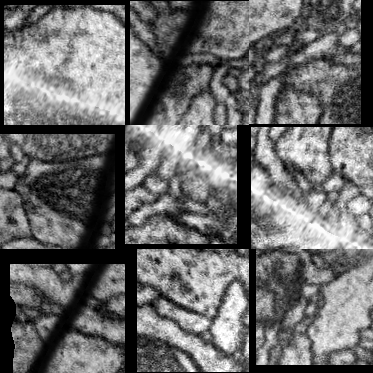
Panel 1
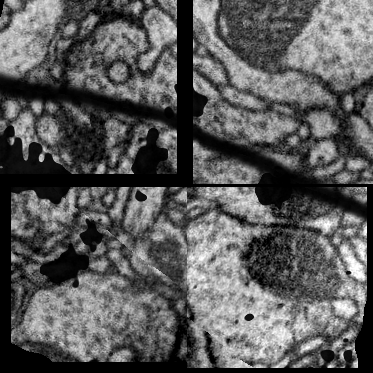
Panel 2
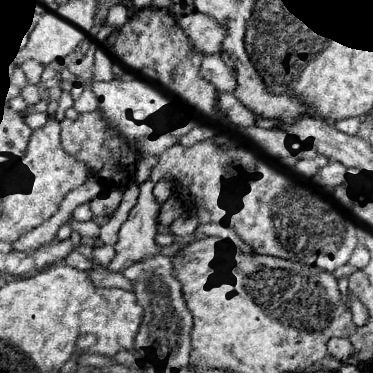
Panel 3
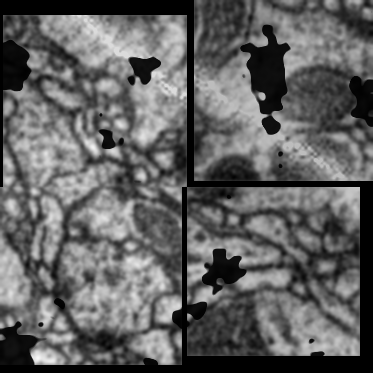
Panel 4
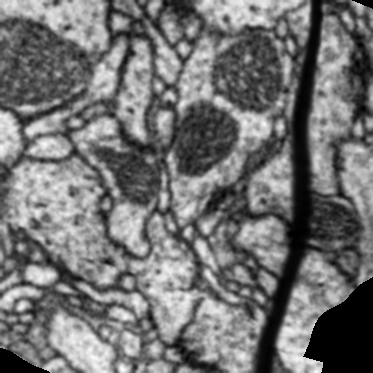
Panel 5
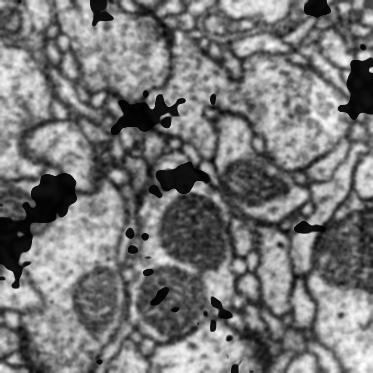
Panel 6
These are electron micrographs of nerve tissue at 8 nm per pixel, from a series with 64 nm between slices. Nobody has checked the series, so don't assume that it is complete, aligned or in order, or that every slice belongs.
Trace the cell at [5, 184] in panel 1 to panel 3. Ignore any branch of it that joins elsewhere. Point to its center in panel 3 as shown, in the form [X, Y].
[359, 258]

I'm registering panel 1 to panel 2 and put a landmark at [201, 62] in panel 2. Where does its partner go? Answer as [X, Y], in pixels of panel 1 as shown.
[198, 322]

